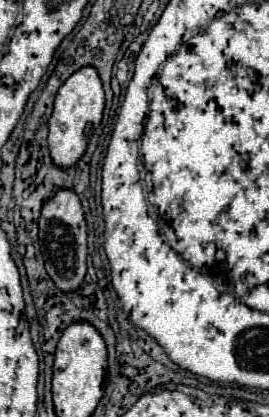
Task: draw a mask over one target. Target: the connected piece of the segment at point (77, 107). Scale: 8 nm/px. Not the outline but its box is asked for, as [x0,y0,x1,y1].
[48,68,104,168]

